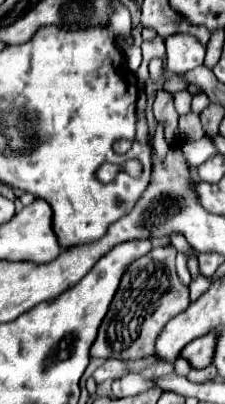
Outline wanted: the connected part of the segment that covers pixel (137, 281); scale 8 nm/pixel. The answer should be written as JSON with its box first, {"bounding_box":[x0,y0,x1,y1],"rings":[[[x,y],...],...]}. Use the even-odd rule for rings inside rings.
{"bounding_box":[91,247,189,359],"rings":[[[155,247],[149,255],[137,259],[121,279],[115,299],[91,345],[91,355],[101,359],[141,359],[155,357],[155,341],[169,319],[189,305],[189,287],[181,285],[175,271],[175,247]]]}

